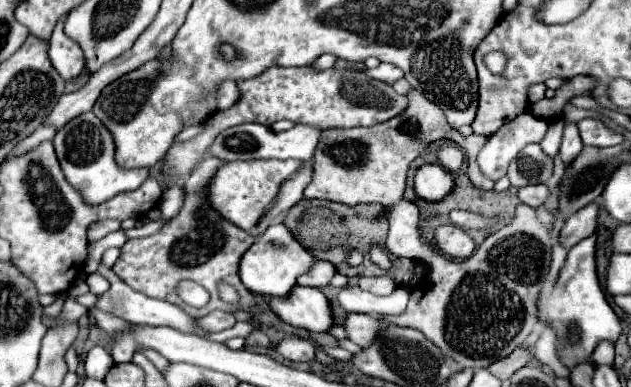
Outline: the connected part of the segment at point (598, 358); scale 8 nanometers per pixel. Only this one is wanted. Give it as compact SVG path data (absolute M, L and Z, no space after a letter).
M601 342L597 348L595 348L595 354L591 356L591 360L599 366L613 366L615 360L615 348L614 344L610 342Z

